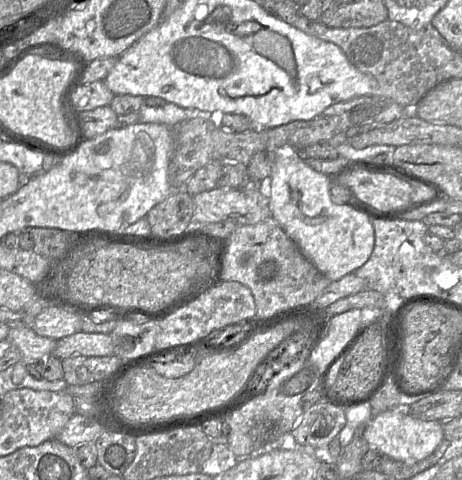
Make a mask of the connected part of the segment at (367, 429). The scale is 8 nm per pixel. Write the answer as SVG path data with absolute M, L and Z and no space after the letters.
M398 406L373 415L363 427L363 431L370 447L379 451L383 457L408 464L425 459L444 440L440 421L418 419L410 414L407 406Z

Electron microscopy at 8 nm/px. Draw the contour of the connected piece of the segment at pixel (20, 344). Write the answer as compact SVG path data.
M10 327L7 340L21 353L25 365L39 363L52 356L57 340L40 336L31 328Z

